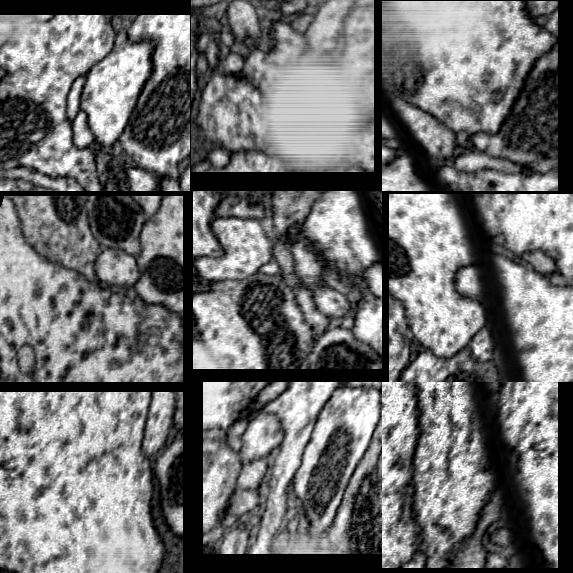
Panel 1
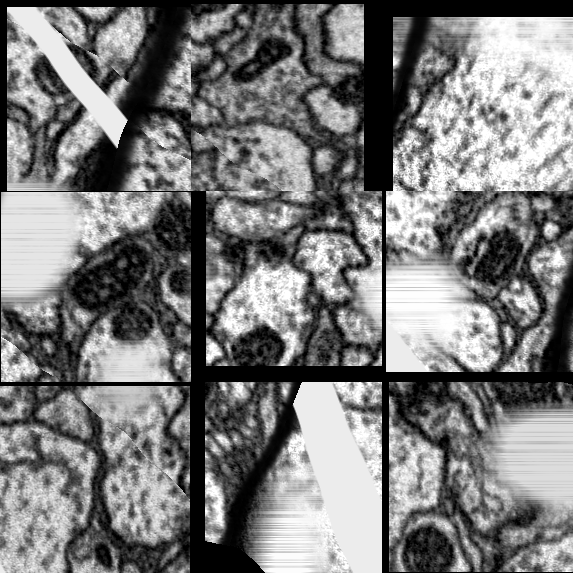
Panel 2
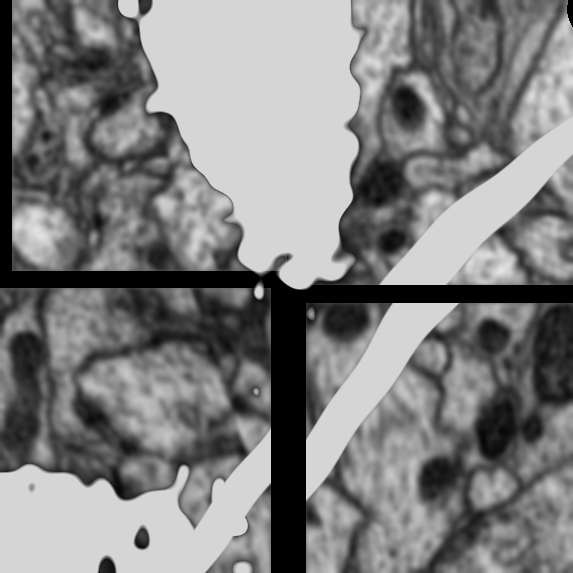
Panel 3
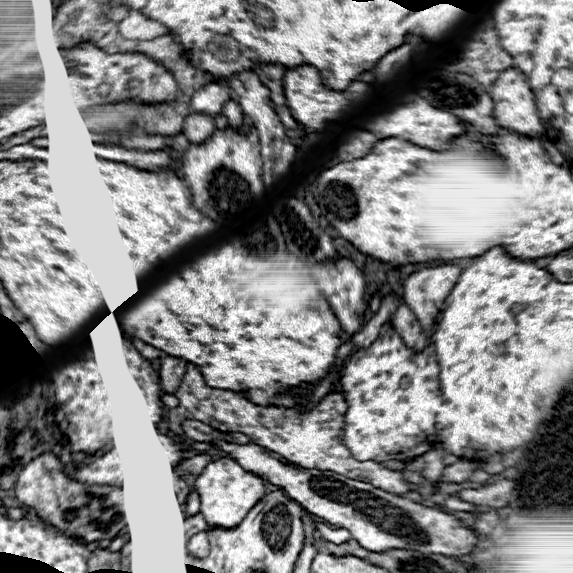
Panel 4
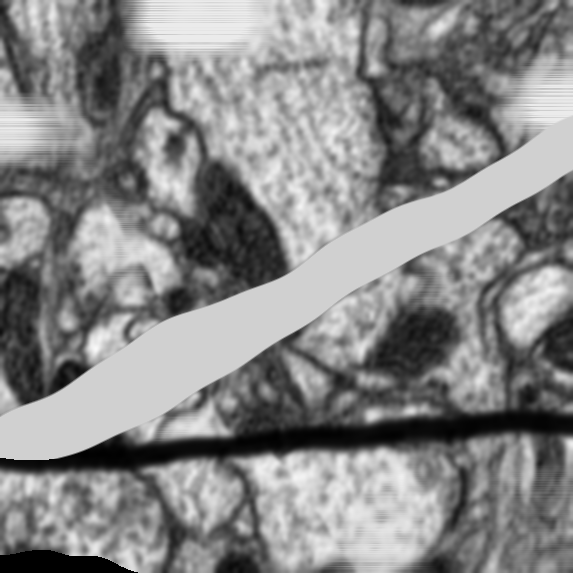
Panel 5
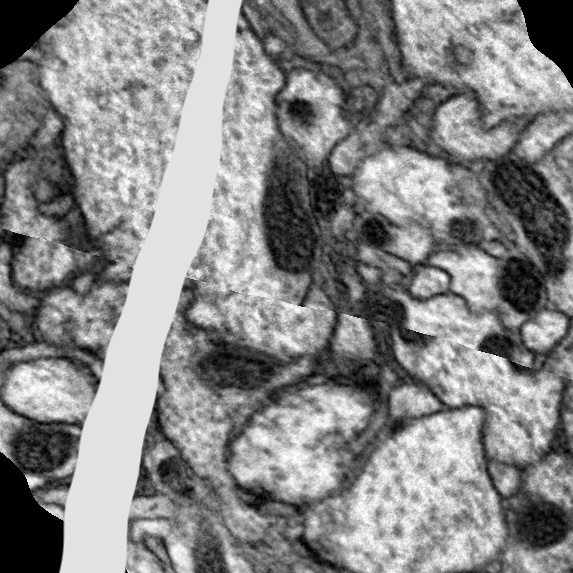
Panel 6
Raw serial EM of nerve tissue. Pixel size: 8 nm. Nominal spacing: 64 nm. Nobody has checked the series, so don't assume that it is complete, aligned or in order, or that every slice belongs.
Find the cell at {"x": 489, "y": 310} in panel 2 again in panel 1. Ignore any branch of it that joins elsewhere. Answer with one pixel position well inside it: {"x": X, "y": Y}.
{"x": 111, "y": 88}

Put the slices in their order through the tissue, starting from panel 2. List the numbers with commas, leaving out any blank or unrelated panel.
2, 4, 3, 6, 5, 1

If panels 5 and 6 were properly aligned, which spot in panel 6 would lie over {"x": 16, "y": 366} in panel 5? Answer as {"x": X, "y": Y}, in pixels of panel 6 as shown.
{"x": 554, "y": 232}

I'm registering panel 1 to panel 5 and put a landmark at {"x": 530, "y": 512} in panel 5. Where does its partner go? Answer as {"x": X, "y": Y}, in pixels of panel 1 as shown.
{"x": 304, "y": 495}

